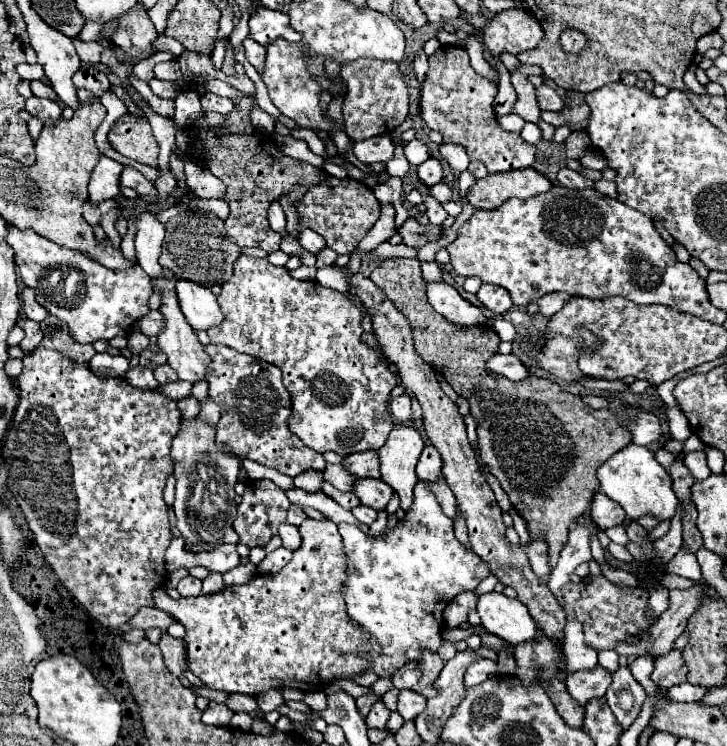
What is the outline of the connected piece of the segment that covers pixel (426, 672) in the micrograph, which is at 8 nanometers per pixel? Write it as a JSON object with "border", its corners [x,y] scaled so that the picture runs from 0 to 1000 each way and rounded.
{"border":[[[583,873],[578,886],[572,886],[572,891],[556,891],[550,894],[539,913],[545,924],[567,924],[583,934],[594,934],[600,932],[597,926],[597,913],[605,905],[605,897],[611,894],[611,886],[605,883],[602,875],[589,875]]]}

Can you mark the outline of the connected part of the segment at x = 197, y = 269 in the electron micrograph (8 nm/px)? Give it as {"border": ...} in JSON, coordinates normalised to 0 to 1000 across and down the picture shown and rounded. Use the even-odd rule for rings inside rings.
{"border":[[[259,277],[256,283],[245,286],[228,299],[228,318],[223,326],[220,355],[239,363],[248,374],[283,385],[305,382],[308,377],[314,377],[314,371],[319,371],[322,353],[330,342],[333,331],[314,323],[314,315],[308,312],[308,299],[292,283]]]}

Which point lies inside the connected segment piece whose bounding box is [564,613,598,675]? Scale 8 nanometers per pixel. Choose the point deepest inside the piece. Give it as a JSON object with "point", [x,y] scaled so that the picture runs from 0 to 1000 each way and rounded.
{"point":[795,879]}

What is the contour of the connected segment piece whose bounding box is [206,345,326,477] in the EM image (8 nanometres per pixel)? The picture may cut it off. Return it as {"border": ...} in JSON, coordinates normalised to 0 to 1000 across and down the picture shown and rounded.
{"border":[[[286,462],[283,473],[292,481],[283,500],[286,529],[308,548],[300,567],[297,591],[303,597],[314,597],[325,613],[347,615],[396,639],[407,639],[424,629],[446,631],[446,613],[424,602],[396,578],[402,543],[399,527],[388,516],[388,497],[371,487],[349,481],[347,476],[316,471],[308,462]]]}

